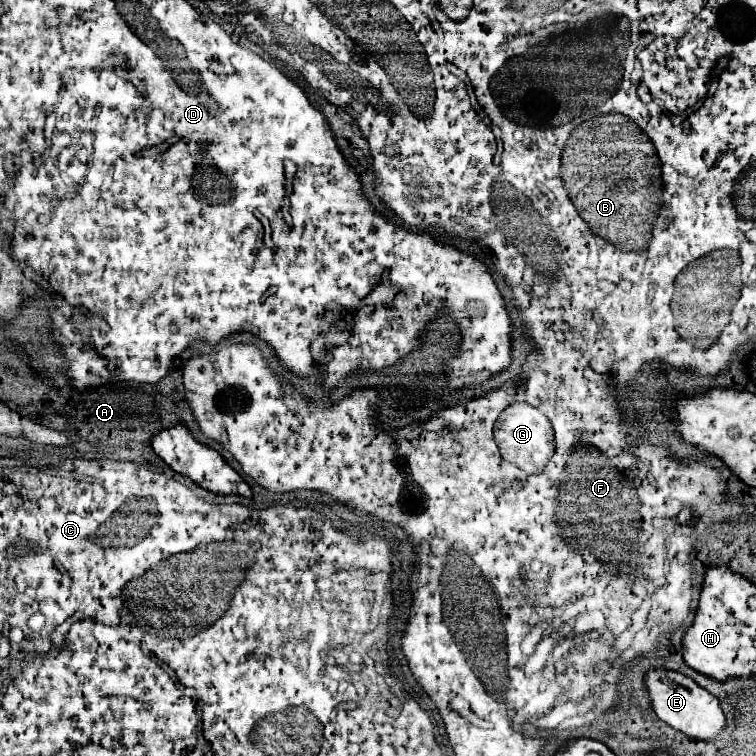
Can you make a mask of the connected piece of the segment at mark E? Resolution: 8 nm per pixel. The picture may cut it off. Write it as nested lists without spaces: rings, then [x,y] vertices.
[[[653,669],[647,673],[645,681],[649,687],[649,697],[651,697],[655,713],[659,715],[659,719],[669,723],[673,729],[677,729],[693,739],[713,739],[715,735],[719,735],[725,729],[727,717],[725,717],[717,697],[713,697],[703,687],[699,687],[693,679],[689,679],[681,673],[675,673],[675,671]]]

